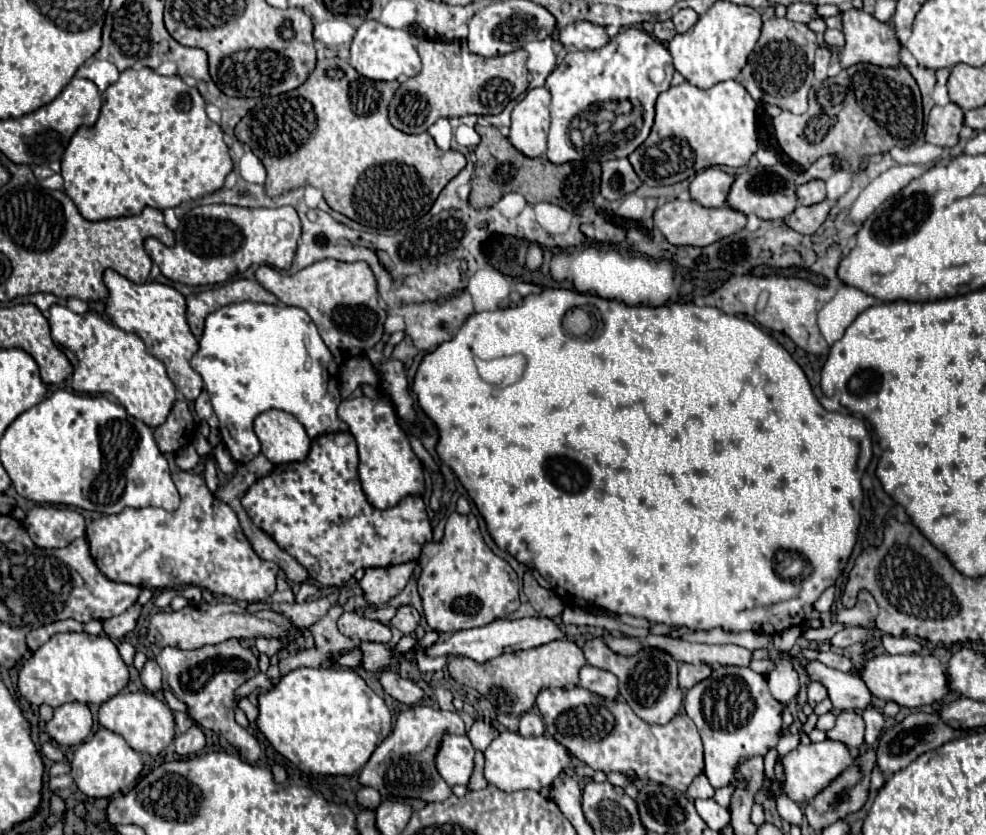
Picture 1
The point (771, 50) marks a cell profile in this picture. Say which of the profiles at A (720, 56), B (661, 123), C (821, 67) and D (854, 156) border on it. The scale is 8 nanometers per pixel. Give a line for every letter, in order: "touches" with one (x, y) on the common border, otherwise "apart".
A: touches (753, 49)
B: touches (746, 90)
C: touches (813, 60)
D: touches (806, 108)

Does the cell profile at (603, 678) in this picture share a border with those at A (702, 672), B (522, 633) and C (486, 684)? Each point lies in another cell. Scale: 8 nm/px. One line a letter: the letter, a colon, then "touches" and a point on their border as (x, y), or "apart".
A: apart
B: apart
C: touches (579, 673)

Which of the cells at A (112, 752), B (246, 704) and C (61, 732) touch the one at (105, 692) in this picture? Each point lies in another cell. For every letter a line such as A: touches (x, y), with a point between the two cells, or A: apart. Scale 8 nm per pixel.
A: apart
B: apart
C: touches (72, 702)

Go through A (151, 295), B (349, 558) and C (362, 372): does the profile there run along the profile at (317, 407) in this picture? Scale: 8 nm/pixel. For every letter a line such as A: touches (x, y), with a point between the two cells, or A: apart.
A: touches (194, 369)
B: touches (330, 433)
C: touches (339, 382)

